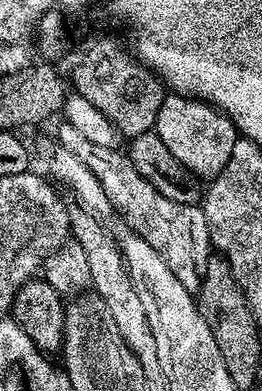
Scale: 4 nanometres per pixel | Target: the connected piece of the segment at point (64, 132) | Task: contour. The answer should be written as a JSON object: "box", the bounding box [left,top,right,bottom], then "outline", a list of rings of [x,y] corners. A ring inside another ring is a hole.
{"box":[56,121,212,292],"outline":[[[61,121],[56,130],[59,149],[70,152],[86,164],[106,192],[109,207],[124,217],[124,222],[131,233],[137,234],[150,248],[162,256],[166,268],[178,276],[182,288],[193,292],[199,291],[204,282],[204,273],[212,250],[212,241],[206,228],[206,216],[199,205],[178,204],[178,200],[166,200],[134,164],[130,164],[127,153],[120,150],[102,148],[91,140],[86,140],[70,122]]]}

